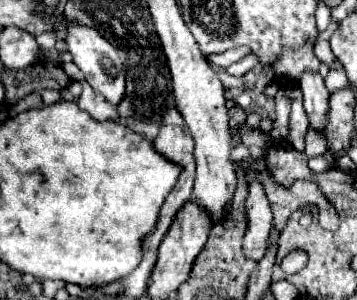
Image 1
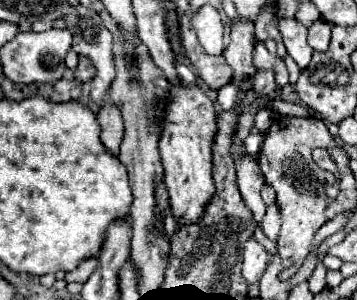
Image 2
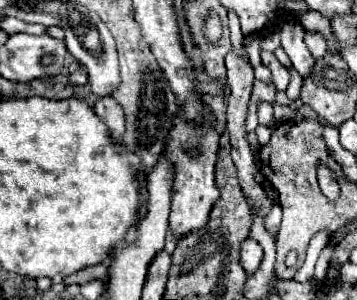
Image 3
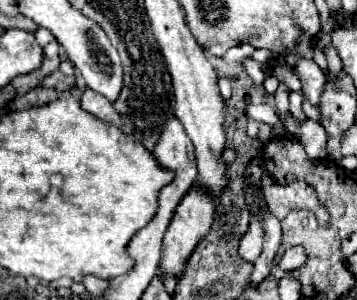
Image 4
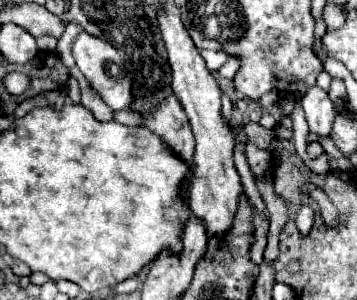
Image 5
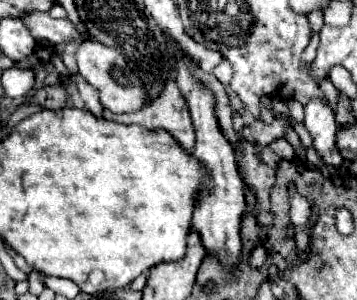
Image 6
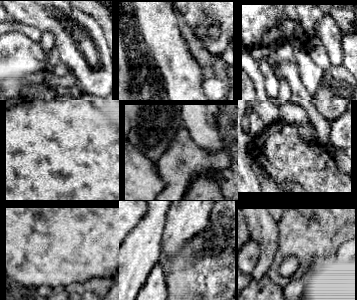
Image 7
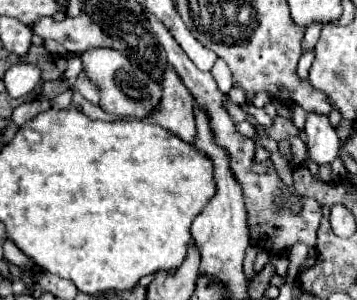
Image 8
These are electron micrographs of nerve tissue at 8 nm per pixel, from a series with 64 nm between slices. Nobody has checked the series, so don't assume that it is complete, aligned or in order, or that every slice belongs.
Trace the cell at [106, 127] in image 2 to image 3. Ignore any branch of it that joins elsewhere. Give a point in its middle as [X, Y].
[108, 109]

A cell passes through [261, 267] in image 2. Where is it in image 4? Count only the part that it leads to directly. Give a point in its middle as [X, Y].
[250, 248]

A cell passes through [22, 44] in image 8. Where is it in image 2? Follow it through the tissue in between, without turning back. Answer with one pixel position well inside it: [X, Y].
[28, 58]

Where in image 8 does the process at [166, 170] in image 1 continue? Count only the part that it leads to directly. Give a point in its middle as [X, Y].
[101, 203]

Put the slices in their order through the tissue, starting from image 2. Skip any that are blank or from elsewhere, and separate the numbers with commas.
2, 3, 7, 4, 1, 5, 6, 8

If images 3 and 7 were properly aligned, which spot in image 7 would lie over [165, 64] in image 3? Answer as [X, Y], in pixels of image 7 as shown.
[160, 66]

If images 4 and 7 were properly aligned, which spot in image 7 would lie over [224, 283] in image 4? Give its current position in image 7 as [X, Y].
[220, 283]

